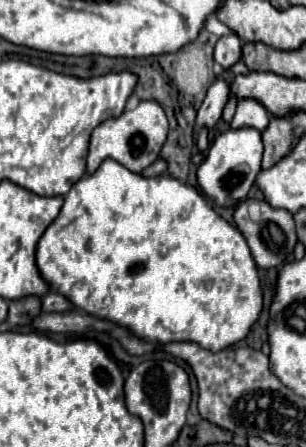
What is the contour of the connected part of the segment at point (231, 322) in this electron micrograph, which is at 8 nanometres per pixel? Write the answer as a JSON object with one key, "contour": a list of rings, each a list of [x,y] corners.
{"contour":[[[112,158],[104,160],[96,172],[82,176],[68,190],[68,194],[64,196],[64,206],[62,206],[60,214],[46,228],[46,232],[42,234],[42,238],[36,244],[36,266],[38,266],[42,280],[52,290],[60,292],[74,308],[78,308],[94,318],[124,326],[136,338],[140,338],[144,342],[158,342],[158,344],[196,342],[210,352],[218,352],[226,346],[240,342],[250,332],[252,324],[258,320],[260,310],[262,310],[262,288],[260,288],[260,280],[258,280],[258,270],[256,270],[254,258],[250,254],[250,248],[248,248],[244,236],[232,224],[228,224],[222,216],[216,214],[216,210],[206,202],[202,192],[198,192],[198,188],[184,184],[178,178],[172,178],[168,174],[146,178],[142,174],[130,172],[128,168],[124,168],[120,162],[116,162]]]}

